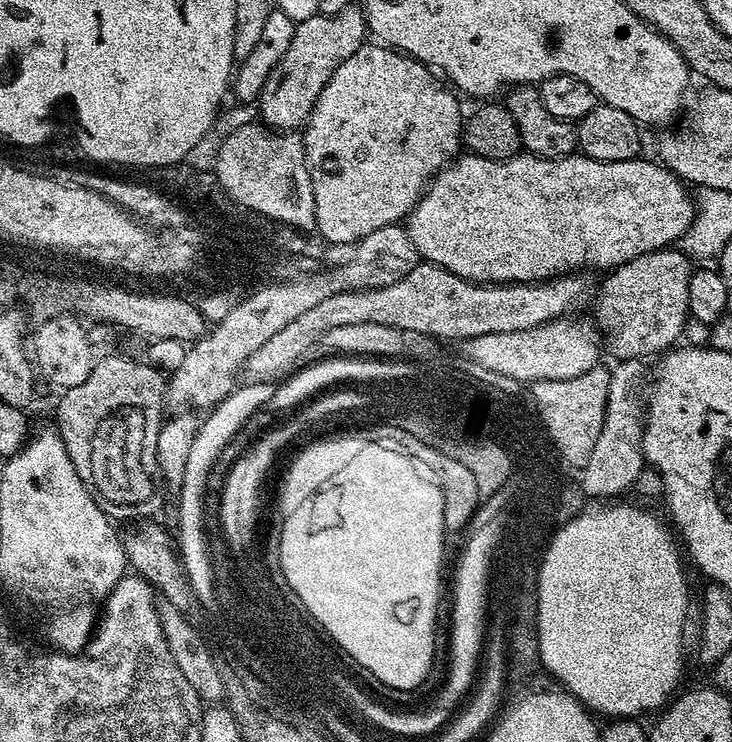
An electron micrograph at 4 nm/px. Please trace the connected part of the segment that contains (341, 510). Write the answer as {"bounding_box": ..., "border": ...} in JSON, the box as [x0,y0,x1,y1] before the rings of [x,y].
{"bounding_box":[278,448,446,692],"border":[[[368,448],[316,500],[308,500],[292,520],[283,520],[279,525],[278,566],[302,606],[375,680],[403,692],[419,688],[432,670],[435,611],[442,599],[440,563],[446,560],[440,544],[440,531],[444,529],[442,494],[425,483],[423,476],[410,475],[411,469],[412,464],[400,460],[396,452]]]}

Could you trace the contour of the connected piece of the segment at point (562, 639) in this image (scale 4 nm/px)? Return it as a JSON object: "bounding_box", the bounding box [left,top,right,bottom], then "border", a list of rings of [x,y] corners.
{"bounding_box":[541,504,688,718],"border":[[[614,504],[605,505],[608,506],[606,508],[589,507],[581,517],[578,517],[576,523],[566,528],[552,544],[548,561],[544,565],[544,576],[541,577],[541,640],[543,640],[544,659],[547,660],[548,667],[558,675],[560,680],[558,684],[563,691],[569,692],[574,699],[593,713],[601,712],[602,715],[608,716],[604,718],[640,718],[644,711],[663,709],[677,691],[676,683],[679,682],[680,671],[684,668],[684,619],[688,616],[688,580],[684,577],[684,564],[680,561],[681,549],[667,523],[664,525],[654,513],[647,512],[644,508],[635,508],[632,504],[610,505]]]}

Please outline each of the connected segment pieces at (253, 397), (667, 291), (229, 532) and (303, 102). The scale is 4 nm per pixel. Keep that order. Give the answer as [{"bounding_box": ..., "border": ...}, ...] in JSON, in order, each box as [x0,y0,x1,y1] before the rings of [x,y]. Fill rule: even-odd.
[{"bounding_box":[176,382,277,607],"border":[[[244,382],[233,388],[222,402],[218,402],[215,408],[207,413],[208,416],[199,421],[199,428],[194,434],[194,443],[190,447],[190,455],[187,456],[186,470],[179,477],[180,496],[178,498],[178,530],[176,529],[176,542],[181,564],[184,567],[185,576],[191,586],[193,599],[204,606],[213,607],[216,604],[213,590],[213,574],[209,554],[207,552],[206,535],[204,533],[204,515],[202,514],[202,502],[206,490],[206,478],[218,462],[218,454],[226,447],[226,442],[246,426],[246,422],[256,412],[261,411],[271,402],[277,385],[272,382]],[[194,540],[196,552],[194,553]]]},{"bounding_box":[595,247,694,361],"border":[[[675,247],[659,248],[657,252],[644,252],[625,264],[619,264],[607,273],[600,284],[600,293],[596,296],[595,323],[602,333],[602,344],[617,361],[638,360],[662,354],[677,343],[684,332],[684,323],[689,323],[688,287],[692,281],[694,264],[683,251]]]},{"bounding_box":[219,425,288,556],"border":[[[287,425],[265,431],[258,439],[253,441],[251,447],[244,452],[242,458],[231,467],[224,480],[223,492],[220,495],[219,517],[222,518],[223,535],[228,549],[233,555],[238,556],[246,552],[254,544],[256,530],[258,528],[258,516],[260,514],[260,498],[262,491],[258,488],[258,482],[272,458],[272,452],[288,436]]]},{"bounding_box":[258,6,368,130],"border":[[[359,6],[338,10],[333,16],[317,14],[299,21],[286,54],[282,54],[278,66],[270,70],[266,86],[262,86],[258,101],[259,119],[273,130],[296,130],[307,124],[314,102],[318,100],[318,94],[322,94],[326,82],[330,82],[334,70],[364,45],[368,35],[368,23]]]}]

